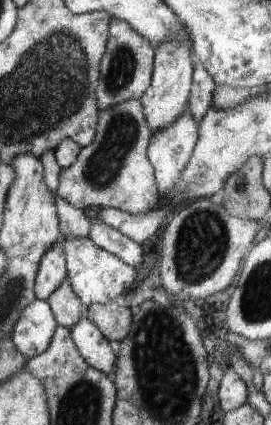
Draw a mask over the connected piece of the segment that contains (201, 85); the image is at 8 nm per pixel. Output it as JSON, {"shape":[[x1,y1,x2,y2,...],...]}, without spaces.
{"shape":[[201,63,194,65,191,73,189,94,187,95,187,104,191,119,196,124,200,123,206,110,210,108,211,92,213,92,214,86,211,76,205,72]]}

